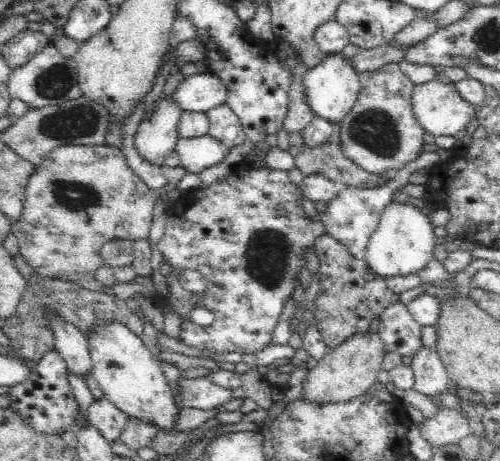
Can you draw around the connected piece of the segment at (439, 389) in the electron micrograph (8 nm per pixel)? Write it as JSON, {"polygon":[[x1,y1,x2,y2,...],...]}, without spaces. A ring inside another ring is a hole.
{"polygon":[[436,343,430,347,422,346,416,353,411,363,415,374,413,388,432,399,446,390,451,390,453,383,442,363]]}

